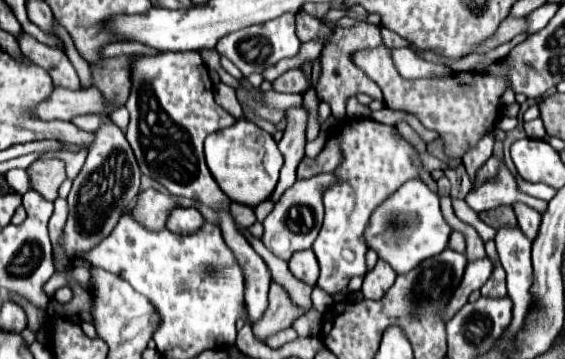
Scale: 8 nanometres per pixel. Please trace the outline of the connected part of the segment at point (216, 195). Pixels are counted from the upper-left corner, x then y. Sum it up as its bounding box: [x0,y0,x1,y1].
[126,52,270,324]

